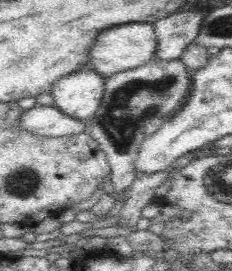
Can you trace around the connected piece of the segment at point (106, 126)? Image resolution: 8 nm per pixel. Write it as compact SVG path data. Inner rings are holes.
M153 58L144 65L120 71L105 79L102 100L98 109L84 122L84 132L94 138L106 154L112 185L116 193L124 193L124 199L134 181L136 156L147 136L144 134L146 123L160 123L178 111L189 95L191 73L180 59L162 61Z

